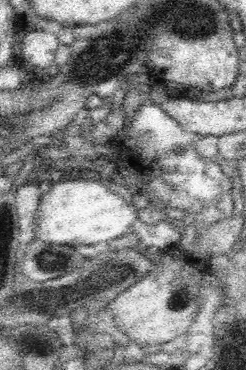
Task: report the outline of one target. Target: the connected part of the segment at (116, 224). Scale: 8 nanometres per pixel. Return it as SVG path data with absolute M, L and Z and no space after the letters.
M65 178L51 182L49 191L41 197L35 212L35 228L32 237L53 244L64 244L72 247L81 244L98 246L119 238L127 228L137 220L137 210L132 202L105 188L101 182L89 182L79 178Z

